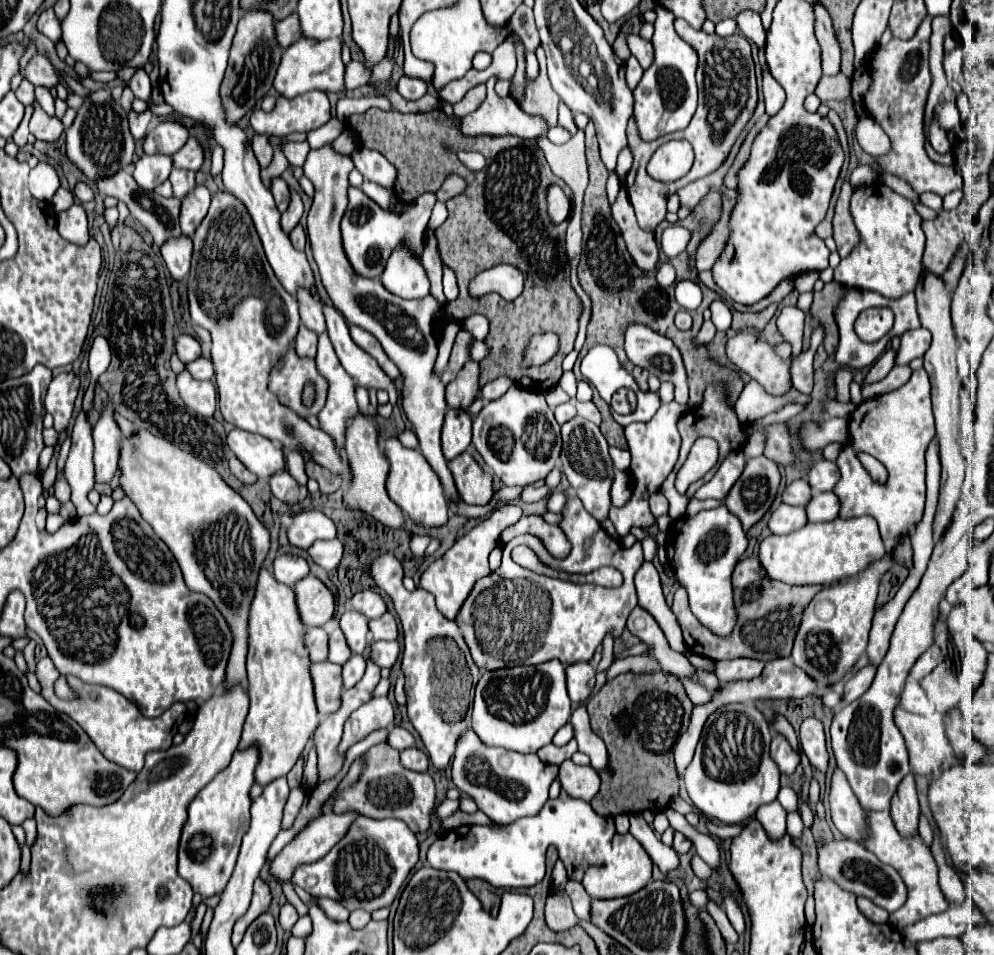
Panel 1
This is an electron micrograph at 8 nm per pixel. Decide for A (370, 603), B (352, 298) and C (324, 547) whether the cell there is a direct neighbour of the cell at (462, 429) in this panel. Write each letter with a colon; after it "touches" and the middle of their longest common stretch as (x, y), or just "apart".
A: apart
B: touches (440, 435)
C: apart

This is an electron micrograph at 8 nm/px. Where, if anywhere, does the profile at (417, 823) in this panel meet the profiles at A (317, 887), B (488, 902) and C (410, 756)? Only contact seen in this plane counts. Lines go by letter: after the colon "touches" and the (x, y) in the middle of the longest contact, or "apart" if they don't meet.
A: touches (391, 817)
B: apart
C: touches (406, 767)

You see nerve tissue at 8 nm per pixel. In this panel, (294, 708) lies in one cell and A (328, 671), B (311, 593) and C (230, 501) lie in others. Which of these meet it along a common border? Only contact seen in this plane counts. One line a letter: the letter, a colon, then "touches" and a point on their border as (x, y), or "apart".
A: touches (313, 691)
B: touches (298, 609)
C: touches (247, 627)

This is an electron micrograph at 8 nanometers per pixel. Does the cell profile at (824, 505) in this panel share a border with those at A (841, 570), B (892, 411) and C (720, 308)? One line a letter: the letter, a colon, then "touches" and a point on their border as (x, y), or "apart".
A: touches (823, 521)
B: touches (839, 501)
C: apart

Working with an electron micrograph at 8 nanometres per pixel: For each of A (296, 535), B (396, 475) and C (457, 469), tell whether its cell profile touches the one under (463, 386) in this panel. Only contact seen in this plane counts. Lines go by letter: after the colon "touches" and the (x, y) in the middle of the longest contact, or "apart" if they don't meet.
A: apart
B: apart
C: apart

